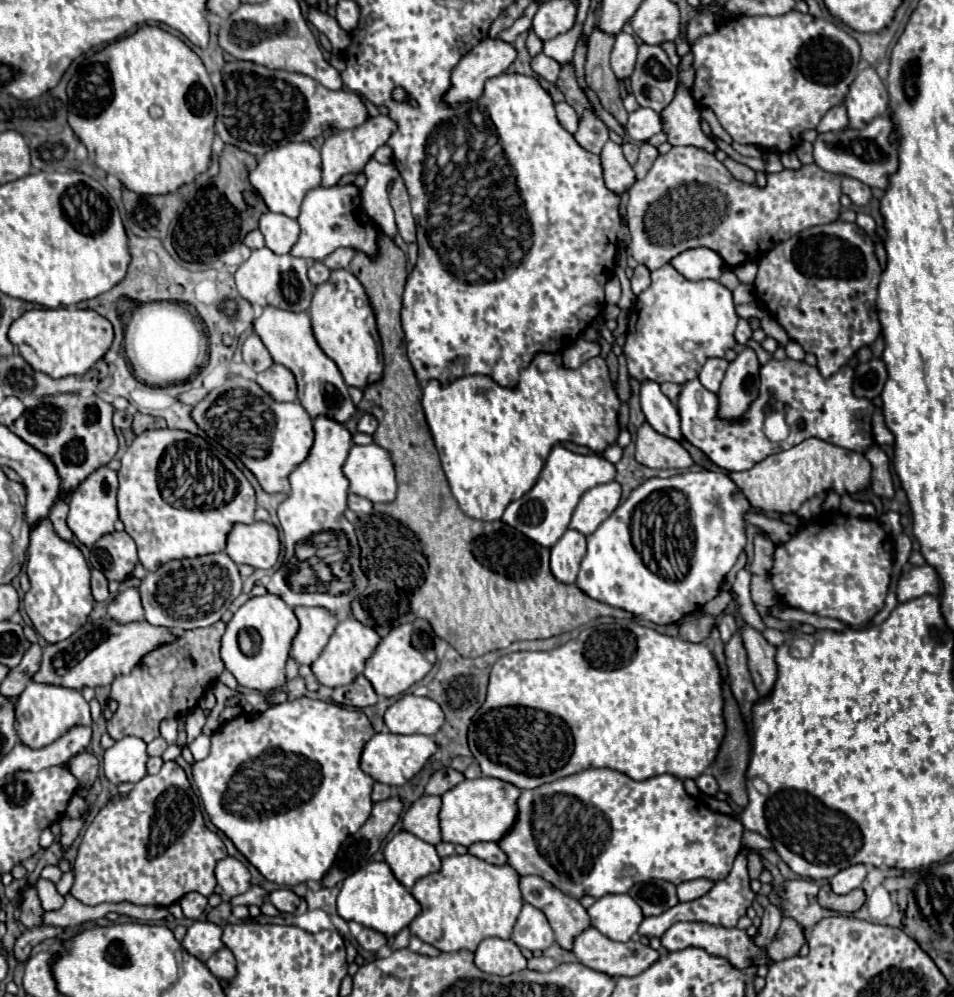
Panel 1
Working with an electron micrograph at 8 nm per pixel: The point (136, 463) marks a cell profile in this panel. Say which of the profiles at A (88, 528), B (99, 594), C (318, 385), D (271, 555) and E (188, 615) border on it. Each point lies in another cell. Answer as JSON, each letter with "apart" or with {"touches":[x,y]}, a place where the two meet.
{"A":{"touches":[118,481]},"B":"apart","C":"apart","D":{"touches":[231,529]},"E":{"touches":[184,558]}}

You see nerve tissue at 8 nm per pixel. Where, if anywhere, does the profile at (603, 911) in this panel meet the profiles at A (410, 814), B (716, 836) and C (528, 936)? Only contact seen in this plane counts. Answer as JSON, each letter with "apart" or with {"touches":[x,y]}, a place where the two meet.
{"A":"apart","B":{"touches":[611,894]},"C":"apart"}

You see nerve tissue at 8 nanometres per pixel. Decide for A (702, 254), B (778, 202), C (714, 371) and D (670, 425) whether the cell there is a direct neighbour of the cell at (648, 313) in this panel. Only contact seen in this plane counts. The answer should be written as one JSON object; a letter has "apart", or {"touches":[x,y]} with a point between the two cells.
{"A":{"touches":[688,278]},"B":{"touches":[659,267]},"C":{"touches":[705,362]},"D":{"touches":[651,380]}}

